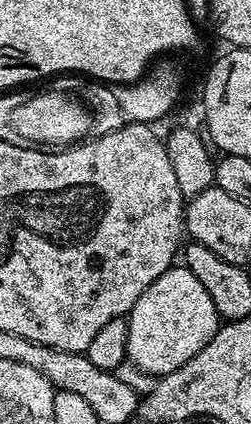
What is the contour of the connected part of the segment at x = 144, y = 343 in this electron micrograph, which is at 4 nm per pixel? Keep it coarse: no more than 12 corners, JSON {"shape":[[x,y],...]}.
{"shape":[[173,264],[127,314],[127,361],[163,376],[220,331],[214,300]]}

